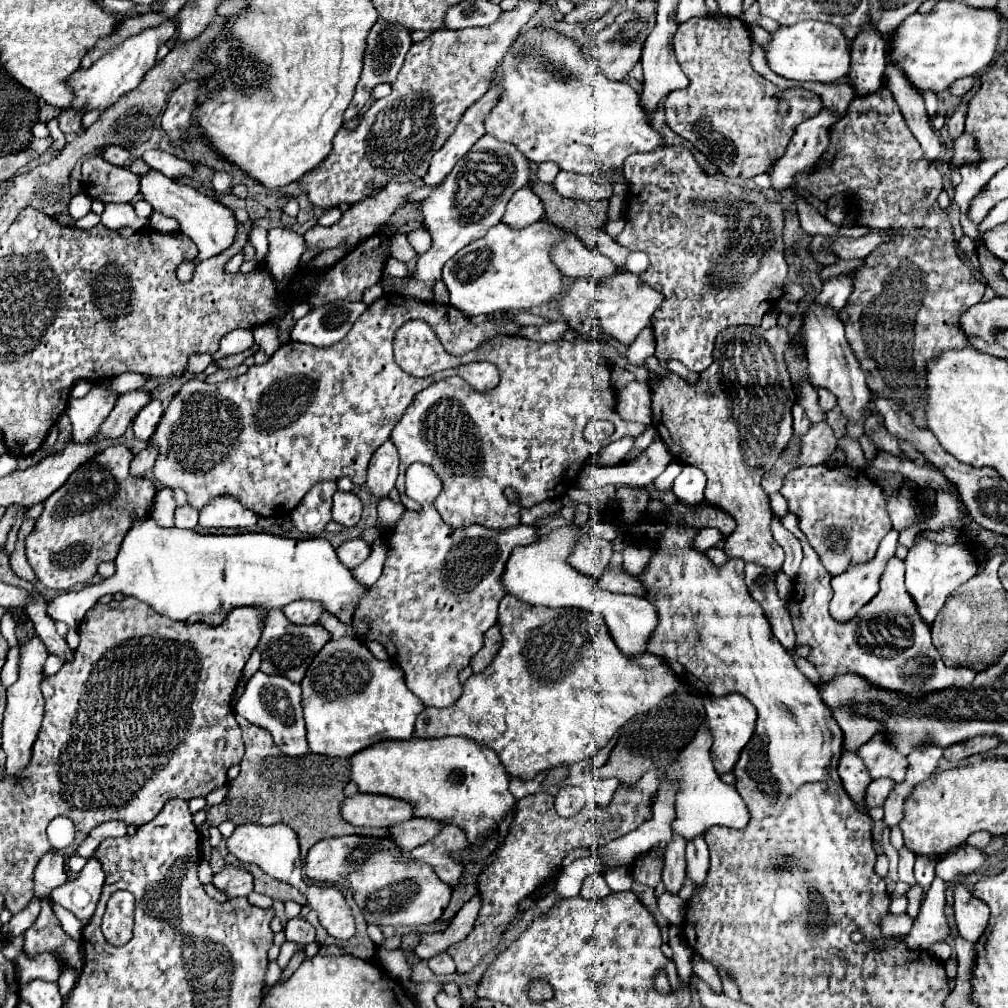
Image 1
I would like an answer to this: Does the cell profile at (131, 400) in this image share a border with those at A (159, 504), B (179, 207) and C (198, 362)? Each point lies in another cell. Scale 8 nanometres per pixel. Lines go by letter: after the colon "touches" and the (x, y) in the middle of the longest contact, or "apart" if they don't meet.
A: apart
B: apart
C: apart

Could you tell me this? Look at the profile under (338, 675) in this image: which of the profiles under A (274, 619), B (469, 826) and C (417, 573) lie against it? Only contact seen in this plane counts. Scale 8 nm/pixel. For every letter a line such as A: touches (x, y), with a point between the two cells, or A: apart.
A: touches (312, 659)
B: touches (381, 741)
C: touches (406, 684)

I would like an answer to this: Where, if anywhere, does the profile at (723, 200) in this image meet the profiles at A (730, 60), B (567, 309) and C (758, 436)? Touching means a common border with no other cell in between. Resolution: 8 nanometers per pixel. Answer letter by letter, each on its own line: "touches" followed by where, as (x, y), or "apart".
A: touches (733, 180)
B: touches (656, 291)
C: touches (716, 336)

